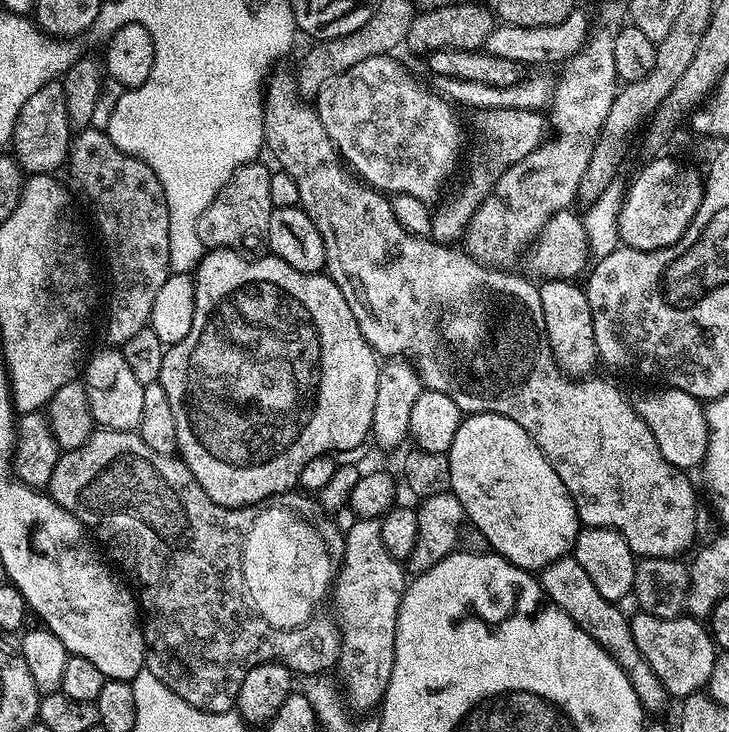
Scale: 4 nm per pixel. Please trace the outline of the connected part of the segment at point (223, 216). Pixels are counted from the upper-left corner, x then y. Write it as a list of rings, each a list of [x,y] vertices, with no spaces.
[[[253,162],[238,166],[238,170],[234,170],[230,182],[226,182],[226,186],[222,186],[222,190],[214,198],[214,202],[210,202],[210,206],[206,206],[206,210],[198,218],[198,238],[202,238],[205,249],[225,248],[231,252],[238,251],[247,258],[259,258],[268,252],[268,231],[270,230],[270,214],[273,209],[270,202],[272,172],[266,165],[260,163]]]

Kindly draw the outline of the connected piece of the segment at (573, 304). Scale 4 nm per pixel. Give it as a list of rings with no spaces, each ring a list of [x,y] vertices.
[[[546,280],[539,285],[542,298],[542,318],[548,331],[548,345],[556,359],[556,365],[569,378],[588,378],[598,368],[596,343],[594,342],[594,318],[590,314],[590,302],[583,287],[570,280]]]

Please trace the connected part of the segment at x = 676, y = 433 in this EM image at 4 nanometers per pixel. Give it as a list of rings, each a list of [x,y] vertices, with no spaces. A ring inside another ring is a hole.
[[[652,386],[649,392],[635,397],[634,407],[638,418],[650,426],[650,434],[654,434],[654,442],[658,442],[658,450],[662,450],[662,458],[675,468],[685,470],[699,469],[704,463],[706,446],[708,445],[708,423],[704,417],[705,405],[677,388]]]

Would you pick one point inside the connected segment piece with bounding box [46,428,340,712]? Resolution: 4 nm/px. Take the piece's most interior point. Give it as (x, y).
(228, 588)

